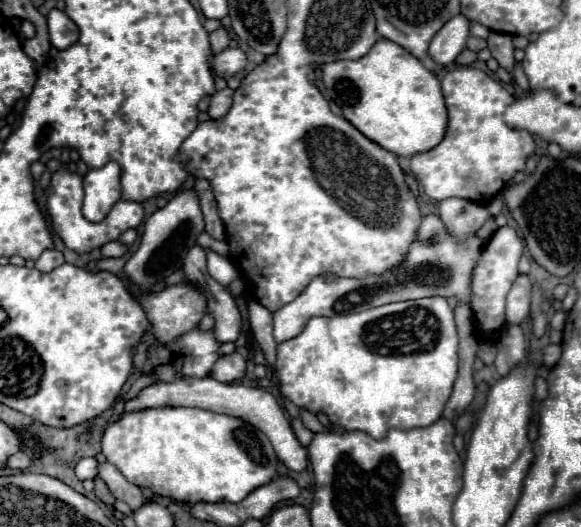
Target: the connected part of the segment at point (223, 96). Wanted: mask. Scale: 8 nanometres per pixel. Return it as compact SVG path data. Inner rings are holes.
M224 88L224 90L216 92L216 94L212 94L210 110L208 110L208 114L210 114L212 120L224 118L224 114L226 114L226 112L230 110L230 106L232 106L232 94L234 94L232 88Z

